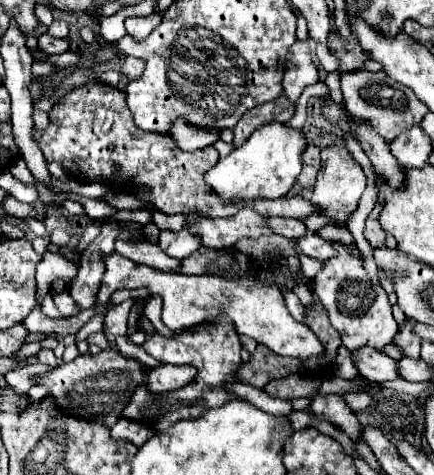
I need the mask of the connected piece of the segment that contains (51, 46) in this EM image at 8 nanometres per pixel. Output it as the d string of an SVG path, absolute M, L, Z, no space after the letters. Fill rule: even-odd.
M44 33L38 37L38 47L48 55L58 55L58 53L66 53L70 49L70 39L68 37L58 39L58 37Z

